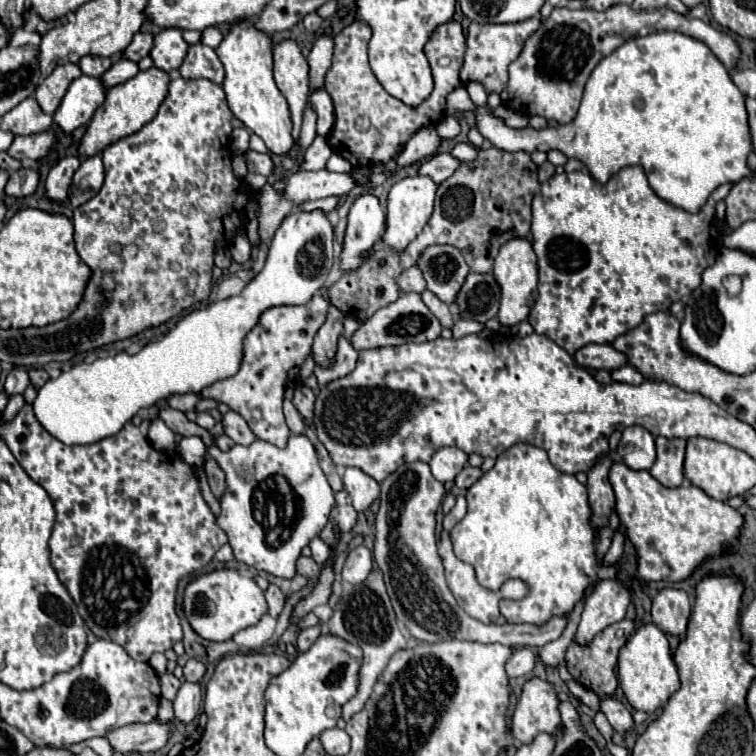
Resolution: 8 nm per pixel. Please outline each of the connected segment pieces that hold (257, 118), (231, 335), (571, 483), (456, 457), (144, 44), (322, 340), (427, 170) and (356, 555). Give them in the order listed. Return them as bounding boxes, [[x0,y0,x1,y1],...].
[[216,19,294,155],[34,209,334,445],[450,443,616,623],[430,447,468,483],[120,33,152,63],[312,303,344,363],[418,153,458,183],[342,545,372,585]]

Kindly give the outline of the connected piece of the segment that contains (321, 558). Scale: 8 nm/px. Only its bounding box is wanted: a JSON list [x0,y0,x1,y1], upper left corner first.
[310,537,330,565]

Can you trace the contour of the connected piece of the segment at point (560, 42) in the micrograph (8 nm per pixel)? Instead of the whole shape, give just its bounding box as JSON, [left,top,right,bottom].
[500,5,738,123]

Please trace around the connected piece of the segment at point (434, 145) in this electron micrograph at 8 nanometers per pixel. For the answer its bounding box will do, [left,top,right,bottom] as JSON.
[396,127,440,167]

